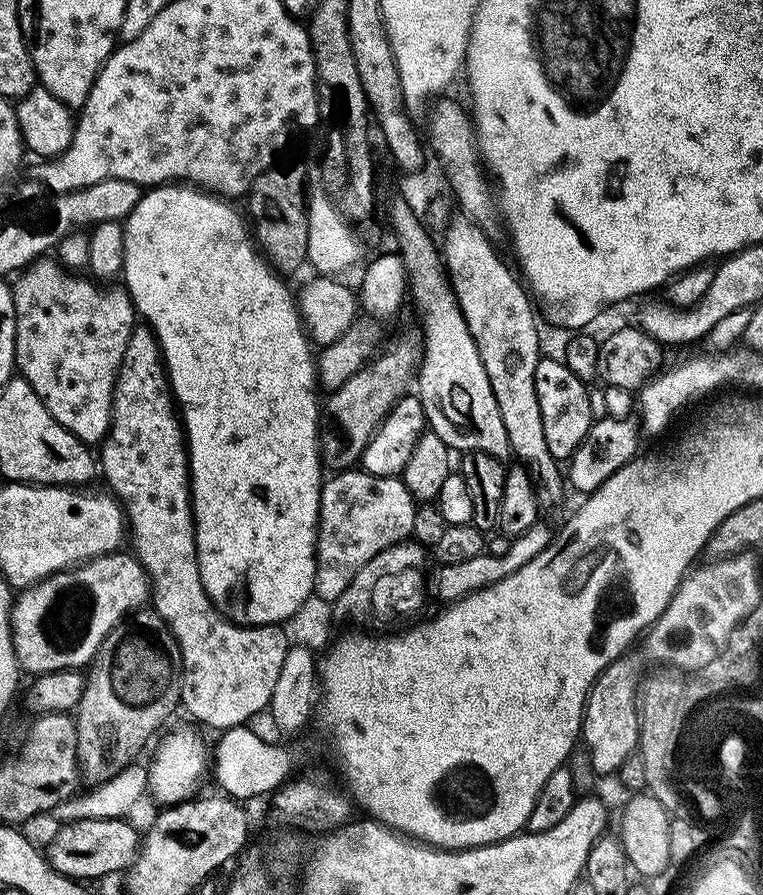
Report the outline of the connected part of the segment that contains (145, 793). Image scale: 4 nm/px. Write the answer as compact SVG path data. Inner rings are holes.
M133 762L117 772L112 778L101 781L91 793L75 794L60 801L51 810L55 823L72 823L90 818L120 818L134 826L137 831L148 831L157 820L160 810L157 801L152 799L148 790L148 770L140 762Z

